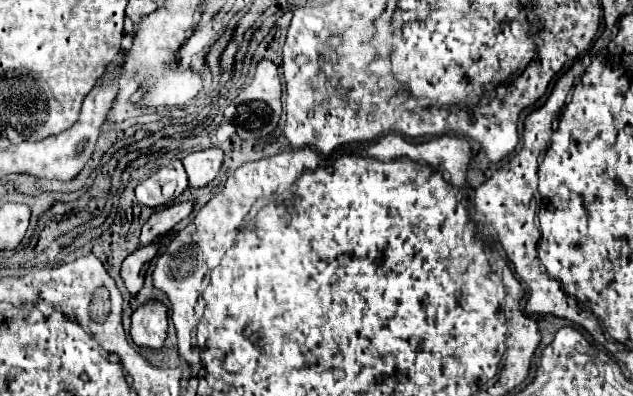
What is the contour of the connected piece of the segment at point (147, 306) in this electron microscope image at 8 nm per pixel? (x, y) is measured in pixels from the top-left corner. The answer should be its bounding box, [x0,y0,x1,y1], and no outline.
[129,299,167,349]

